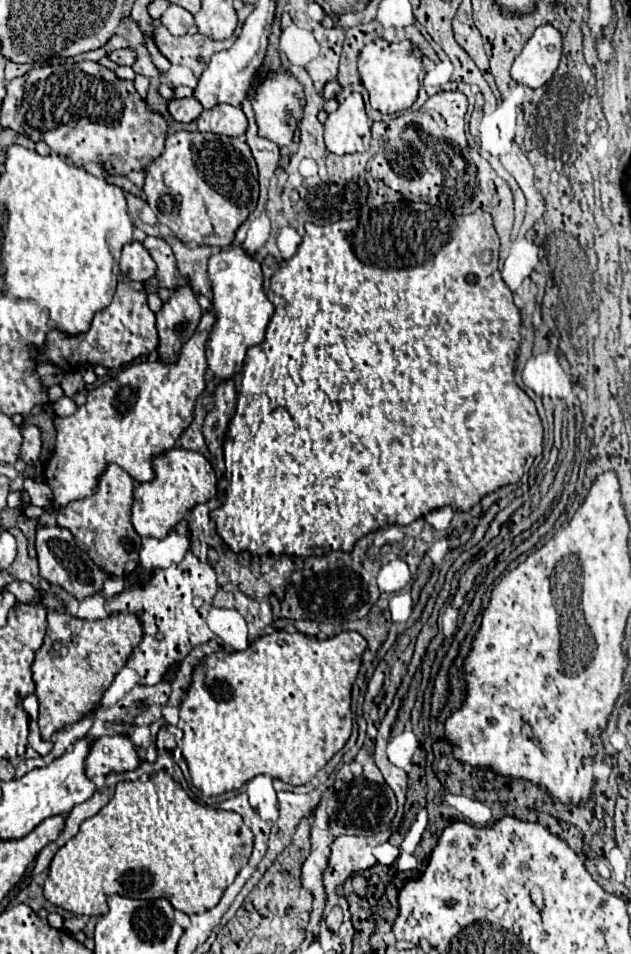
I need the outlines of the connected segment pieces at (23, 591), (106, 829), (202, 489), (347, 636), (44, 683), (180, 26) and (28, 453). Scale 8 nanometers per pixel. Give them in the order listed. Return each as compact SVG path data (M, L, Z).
M15 581L13 585L9 585L9 591L13 591L15 597L17 597L19 601L23 601L23 603L37 603L37 601L39 601L37 591L35 591L31 585L27 585L27 583Z
M159 771L147 781L117 783L113 799L95 817L83 821L79 833L55 853L49 879L45 881L45 897L55 907L89 917L107 913L107 895L111 893L131 899L165 897L175 909L187 915L203 913L219 903L227 885L233 883L241 867L249 861L251 849L253 833L241 815L193 801L167 771Z
M169 449L153 457L155 479L139 483L133 493L133 517L131 523L141 537L165 539L167 533L199 503L207 503L217 495L215 473L211 463L197 451L187 449Z
M273 631L269 635L259 637L257 641L249 643L249 647L245 651L217 651L211 653L207 657L201 659L201 663L193 669L193 677L191 677L191 685L187 689L185 699L179 705L179 729L183 731L183 757L189 765L189 773L191 773L191 781L197 789L201 789L203 795L211 797L211 795L221 795L225 791L233 791L239 789L243 783L247 783L249 779L253 779L255 775L271 775L277 777L289 785L305 785L309 783L309 779L315 777L315 773L319 769L325 767L325 763L347 743L349 735L351 735L351 687L357 678L357 671L361 667L361 655L365 651L365 639L357 633L357 631L343 631L335 637L323 639L319 641L317 637L307 637L299 631L287 633L287 631Z
M49 613L47 641L33 661L35 695L39 699L39 729L47 741L65 725L79 721L97 707L97 701L125 667L131 651L143 639L143 625L133 613L113 613L107 619L87 621L67 613Z
M169 5L169 9L161 15L161 23L169 29L171 35L185 35L193 25L193 15L179 5Z
M23 427L21 433L23 433L23 445L21 445L19 457L25 463L35 463L41 451L41 433L35 427Z

